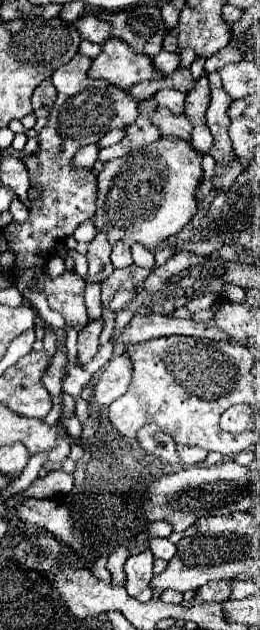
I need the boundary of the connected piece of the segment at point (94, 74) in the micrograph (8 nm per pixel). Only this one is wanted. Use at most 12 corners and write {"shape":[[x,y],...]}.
{"shape":[[109,38],[93,60],[89,78],[125,90],[159,80],[149,56],[133,54]]}

